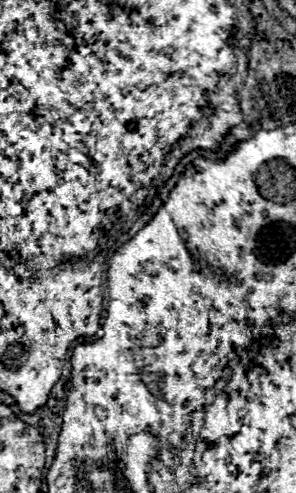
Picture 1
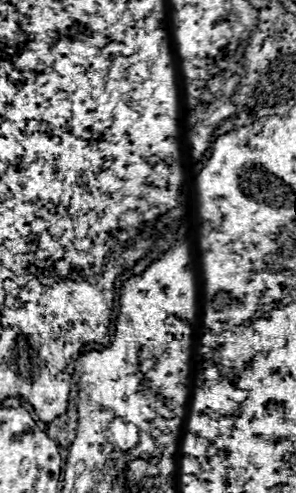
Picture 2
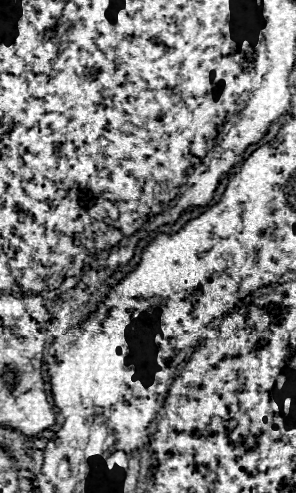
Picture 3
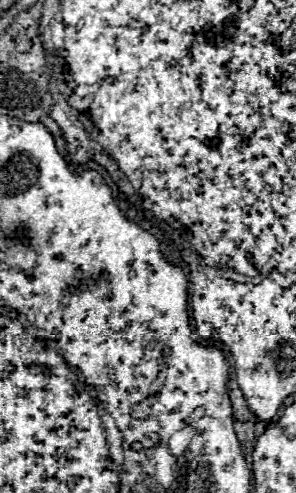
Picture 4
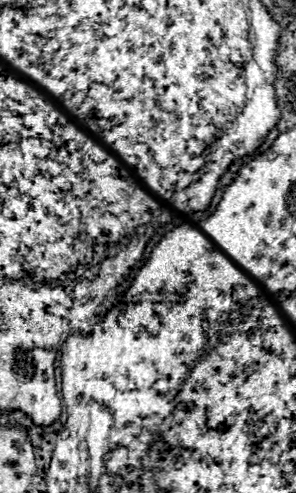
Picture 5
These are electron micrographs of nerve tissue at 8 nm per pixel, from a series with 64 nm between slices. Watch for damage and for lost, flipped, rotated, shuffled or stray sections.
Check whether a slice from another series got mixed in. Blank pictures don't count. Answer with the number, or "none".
none

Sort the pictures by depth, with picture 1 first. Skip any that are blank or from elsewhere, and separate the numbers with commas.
1, 4, 2, 5, 3

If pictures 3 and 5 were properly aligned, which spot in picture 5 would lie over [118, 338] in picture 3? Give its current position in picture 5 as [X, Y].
[130, 331]

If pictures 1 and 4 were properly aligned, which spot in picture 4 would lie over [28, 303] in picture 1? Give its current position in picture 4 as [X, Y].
[271, 301]

